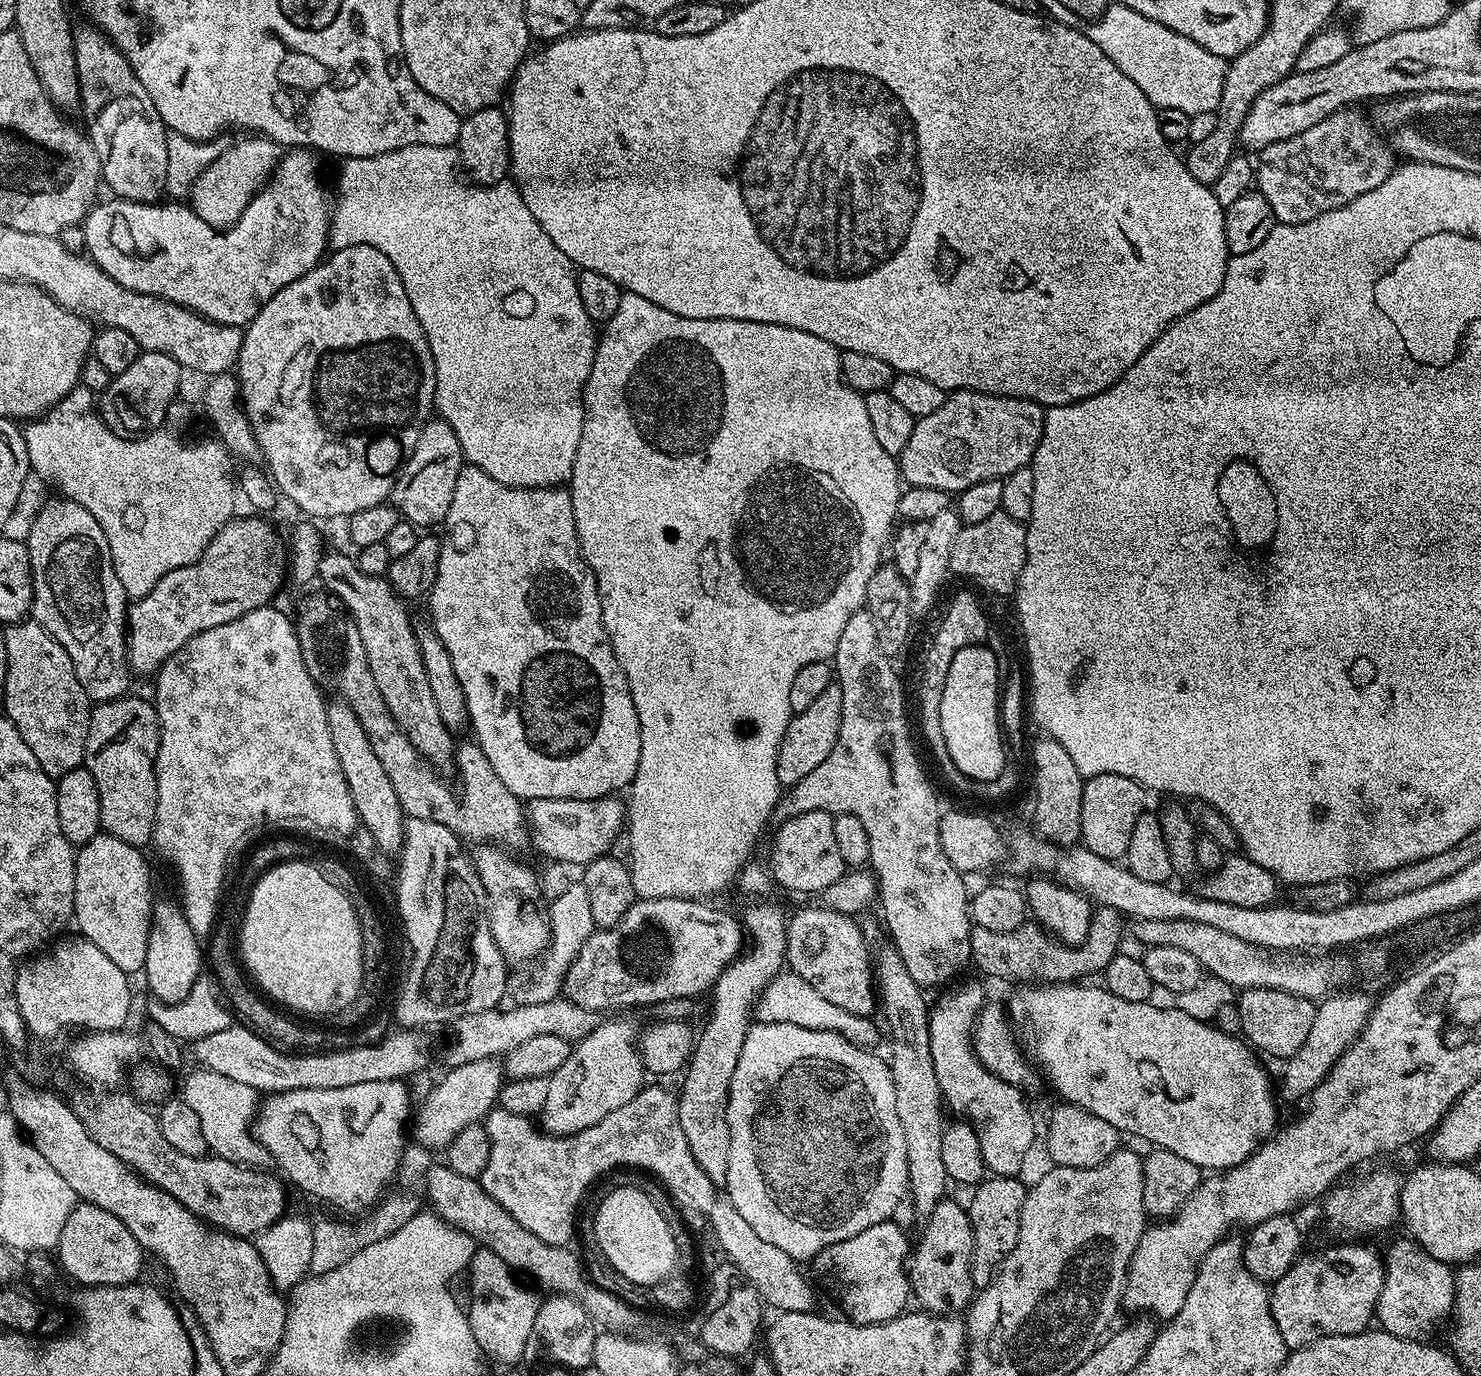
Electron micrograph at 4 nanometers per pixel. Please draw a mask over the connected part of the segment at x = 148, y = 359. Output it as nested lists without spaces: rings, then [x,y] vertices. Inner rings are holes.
[[[141,351],[130,367],[122,370],[108,383],[105,392],[99,393],[98,411],[104,424],[118,438],[134,440],[137,436],[146,436],[155,432],[167,421],[168,407],[177,399],[182,369],[170,354]]]

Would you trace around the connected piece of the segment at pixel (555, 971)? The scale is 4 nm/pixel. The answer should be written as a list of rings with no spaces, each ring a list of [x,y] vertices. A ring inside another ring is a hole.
[[[575,882],[564,888],[556,897],[551,897],[548,917],[552,927],[552,937],[548,949],[544,951],[538,963],[517,967],[509,971],[506,978],[506,990],[502,994],[499,1007],[514,1010],[518,1006],[536,1006],[538,1002],[550,1002],[561,995],[564,986],[564,976],[568,967],[574,962],[578,950],[597,931],[594,919],[591,918],[590,905],[587,901],[587,890],[580,882]]]

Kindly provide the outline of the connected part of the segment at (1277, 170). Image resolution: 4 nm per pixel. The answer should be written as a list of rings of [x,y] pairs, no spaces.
[[[1352,106],[1342,108],[1340,111],[1322,118],[1322,122],[1317,122],[1315,126],[1310,126],[1310,130],[1302,130],[1302,134],[1294,134],[1294,138],[1286,138],[1282,142],[1274,142],[1270,146],[1259,149],[1260,164],[1258,160],[1254,168],[1254,184],[1266,198],[1266,202],[1270,202],[1270,210],[1274,210],[1279,223],[1301,224],[1302,222],[1310,222],[1310,218],[1318,218],[1318,214],[1326,214],[1330,210],[1338,210],[1338,206],[1346,206],[1346,202],[1354,202],[1354,198],[1362,198],[1362,194],[1366,194],[1369,190],[1374,190],[1378,186],[1382,186],[1382,182],[1386,182],[1386,178],[1390,178],[1390,174],[1396,171],[1398,156],[1397,153],[1393,152],[1392,145],[1373,128],[1371,119],[1365,113],[1363,116],[1362,113],[1356,111],[1360,110]]]

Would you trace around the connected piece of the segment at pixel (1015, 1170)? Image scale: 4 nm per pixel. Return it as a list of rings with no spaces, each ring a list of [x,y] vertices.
[[[959,981],[931,1005],[930,1042],[934,1072],[945,1105],[952,1111],[964,1110],[965,1119],[978,1134],[985,1169],[991,1175],[1017,1177],[1036,1136],[1032,1110],[1021,1089],[986,1070],[971,1046],[972,1031],[988,1002],[980,982]]]

